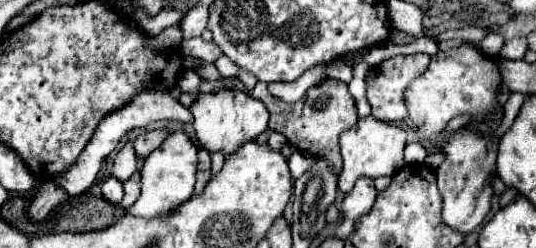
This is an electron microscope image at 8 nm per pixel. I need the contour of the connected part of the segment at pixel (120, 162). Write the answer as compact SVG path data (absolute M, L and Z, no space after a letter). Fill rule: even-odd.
M124 142L124 146L118 150L118 154L114 158L112 174L124 182L124 180L128 180L134 174L134 170L136 170L134 146L132 146L132 142Z

